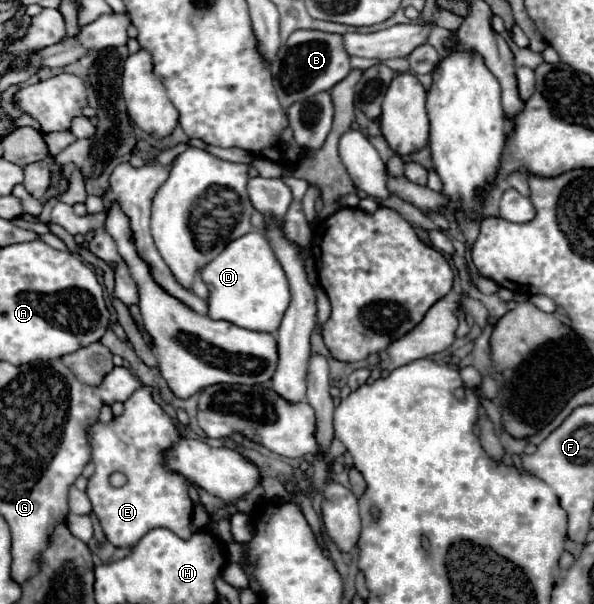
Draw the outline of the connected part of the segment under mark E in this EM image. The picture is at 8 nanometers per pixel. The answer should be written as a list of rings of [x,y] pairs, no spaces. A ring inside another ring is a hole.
[[[141,386],[123,404],[125,410],[119,418],[113,418],[109,424],[97,422],[89,428],[93,446],[91,462],[95,462],[95,474],[89,478],[87,496],[107,540],[117,548],[133,548],[153,528],[169,528],[183,540],[189,540],[193,534],[193,502],[189,498],[187,484],[181,476],[169,474],[161,460],[161,450],[169,448],[181,436],[177,434],[173,420],[153,400],[151,392],[153,388]],[[113,472],[127,476],[125,490],[117,490],[109,484],[109,476]]]

